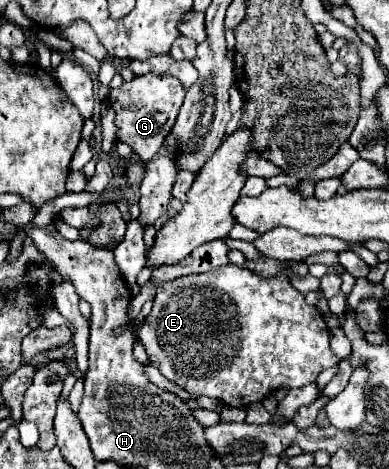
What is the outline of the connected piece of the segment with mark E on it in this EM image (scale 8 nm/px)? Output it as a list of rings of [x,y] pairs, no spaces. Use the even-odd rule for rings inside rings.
[[[228,264],[206,274],[190,274],[156,288],[154,306],[136,334],[150,362],[172,382],[192,394],[222,400],[228,406],[246,408],[262,402],[278,388],[302,388],[318,378],[320,372],[338,364],[330,350],[330,330],[316,306],[308,306],[304,294],[294,290],[286,276],[262,280],[240,266]]]

